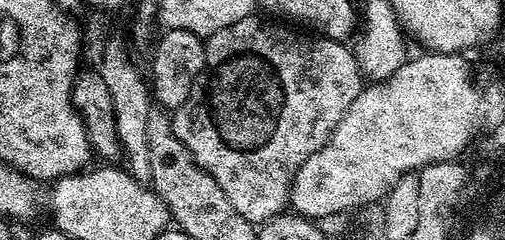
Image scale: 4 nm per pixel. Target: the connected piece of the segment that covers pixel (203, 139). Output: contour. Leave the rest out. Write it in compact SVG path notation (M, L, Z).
M250 16L243 20L235 20L235 24L231 24L227 28L219 28L219 32L204 39L205 66L201 70L201 75L195 80L191 96L180 108L172 111L171 121L175 137L185 145L187 152L195 160L195 164L199 164L199 168L206 170L215 180L215 184L219 184L219 188L223 188L223 192L227 192L227 200L231 200L231 204L235 204L235 212L239 212L239 216L243 216L243 220L262 224L282 213L289 206L289 185L293 182L295 172L307 160L307 156L319 152L319 148L323 148L325 141L333 135L333 130L339 124L339 120L343 120L347 108L351 108L351 100L355 100L355 96L359 96L359 92L363 88L363 75L357 66L357 57L344 41L314 36L312 33L309 33L310 35L296 34L295 31L288 30L285 26L272 26L271 23L264 22L264 20L269 20L257 17Z

